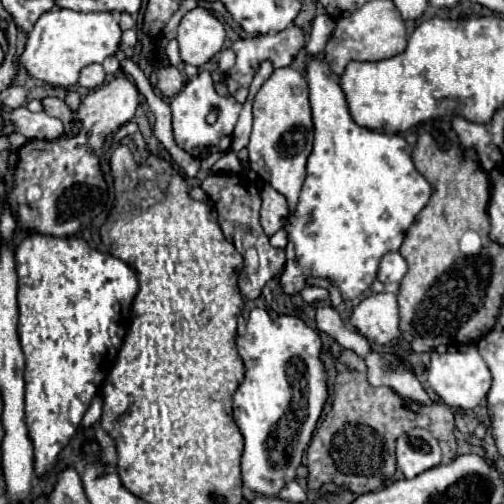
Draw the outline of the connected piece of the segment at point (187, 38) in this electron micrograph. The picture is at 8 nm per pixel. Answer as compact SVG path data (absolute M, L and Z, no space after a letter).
M195 6L183 16L177 28L177 42L185 64L203 66L221 50L225 42L225 28L207 8Z

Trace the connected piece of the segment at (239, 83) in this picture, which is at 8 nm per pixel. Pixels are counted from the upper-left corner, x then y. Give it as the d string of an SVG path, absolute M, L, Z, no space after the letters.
M295 24L287 26L285 30L281 32L271 32L271 34L261 34L261 36L255 36L255 38L239 38L231 44L231 48L235 50L237 54L237 62L235 66L225 74L225 80L227 80L227 86L229 86L229 92L235 100L239 102L245 102L247 98L247 92L249 92L249 84L259 68L259 64L263 60L269 60L273 64L273 68L283 68L283 66L289 66L295 56L299 54L299 50L305 46L305 36L303 36L303 30Z

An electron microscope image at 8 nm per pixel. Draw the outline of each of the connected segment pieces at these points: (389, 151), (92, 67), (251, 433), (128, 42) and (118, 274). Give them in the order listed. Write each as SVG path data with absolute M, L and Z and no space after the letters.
M321 58L309 60L307 66L309 80L309 102L315 124L313 150L307 158L307 176L301 188L301 196L293 216L285 222L287 232L287 262L281 274L281 288L285 294L299 294L307 288L307 278L325 278L331 280L345 300L361 296L377 278L379 262L389 252L399 252L405 232L413 224L415 216L429 202L431 186L417 172L411 158L411 146L401 134L385 134L369 128L357 126L347 110L345 96L337 80L331 80L331 70Z
M89 64L87 68L81 70L79 84L85 88L99 88L99 86L103 86L105 78L107 78L107 74L101 64Z
M255 308L249 314L245 336L237 338L237 348L247 368L245 380L239 384L233 396L233 418L245 438L245 450L241 458L243 484L257 494L277 496L281 488L295 478L295 470L301 464L303 452L309 446L311 434L327 400L327 374L319 358L321 338L299 318L281 316L273 320L265 310Z
M130 29L122 32L121 42L119 45L119 52L123 52L129 47L134 47L138 42L138 35L136 29Z
M29 234L15 250L19 342L25 354L25 418L35 448L35 472L47 476L59 452L77 432L83 414L107 378L131 320L131 302L139 290L135 272L119 258L91 248L83 238Z

